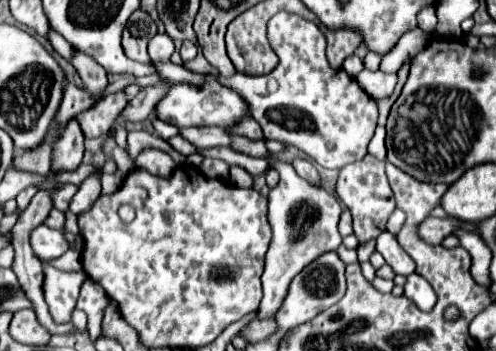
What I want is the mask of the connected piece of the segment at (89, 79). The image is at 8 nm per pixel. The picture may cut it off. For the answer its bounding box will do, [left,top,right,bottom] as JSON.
[72,53,108,101]

